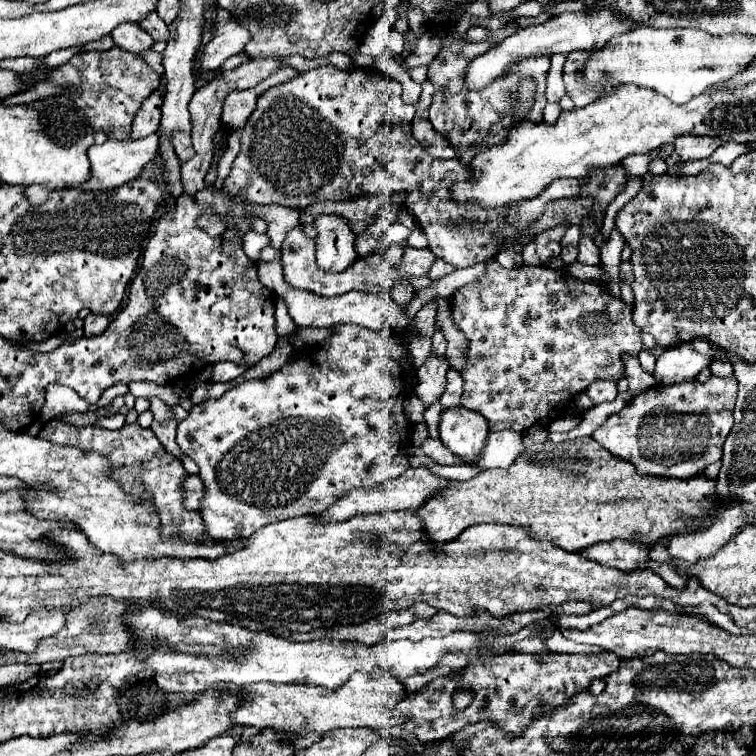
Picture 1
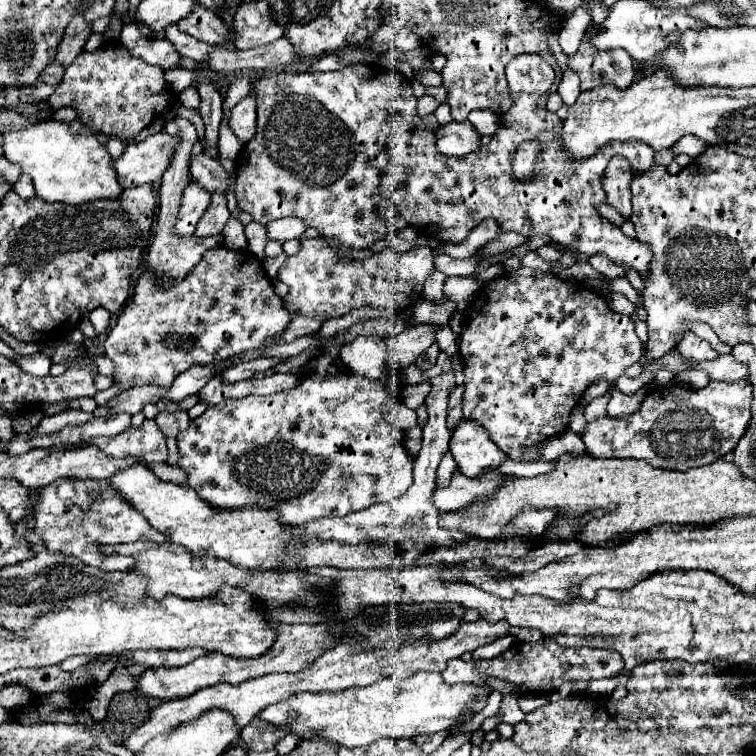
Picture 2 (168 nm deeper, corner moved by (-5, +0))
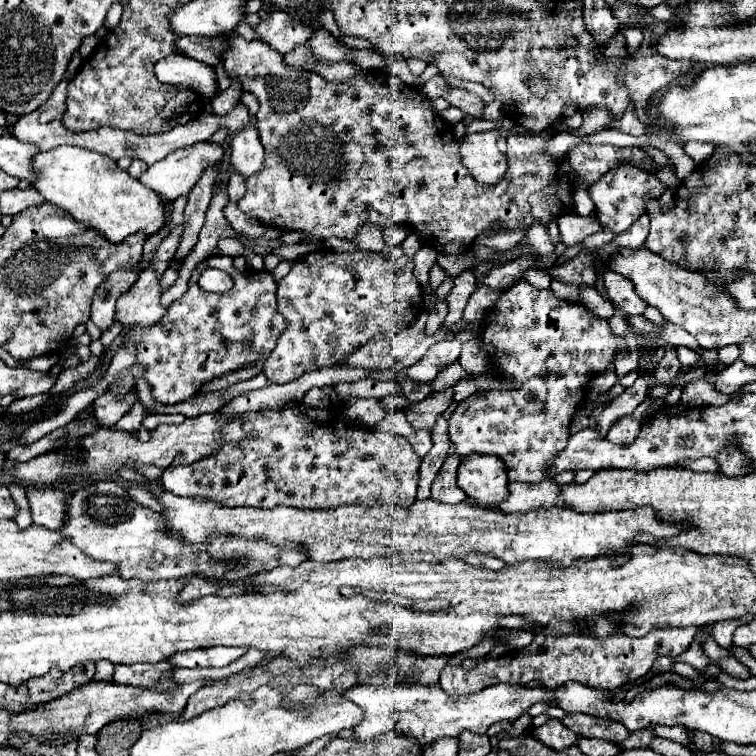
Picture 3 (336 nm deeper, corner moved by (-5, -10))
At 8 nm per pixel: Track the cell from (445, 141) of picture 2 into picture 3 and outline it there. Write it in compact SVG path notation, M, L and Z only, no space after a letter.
M502 118L500 128L468 134L458 140L460 160L478 182L494 184L504 176L506 156L500 154L496 142L502 134L508 134L510 128L514 128L514 120Z

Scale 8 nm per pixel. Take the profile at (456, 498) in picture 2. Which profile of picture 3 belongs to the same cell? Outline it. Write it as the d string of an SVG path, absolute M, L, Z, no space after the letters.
M550 478L542 480L538 484L522 484L522 482L510 482L508 484L508 496L502 500L502 504L490 504L488 508L502 510L502 512L516 512L516 510L534 510L534 508L548 508L554 504L562 504L558 500L560 486L554 484Z

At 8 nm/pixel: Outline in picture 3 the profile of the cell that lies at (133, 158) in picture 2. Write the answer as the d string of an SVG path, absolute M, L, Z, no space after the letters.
M198 142L180 150L170 152L166 158L150 164L142 174L140 174L140 182L148 188L152 188L162 200L176 200L178 196L186 196L190 192L190 188L200 180L202 176L202 168L208 168L208 164L218 164L222 160L222 146L218 144L208 144L208 142Z

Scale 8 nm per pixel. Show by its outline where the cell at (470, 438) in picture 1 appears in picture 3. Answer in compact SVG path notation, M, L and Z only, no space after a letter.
M462 456L458 486L478 504L494 504L508 496L508 476L498 456Z

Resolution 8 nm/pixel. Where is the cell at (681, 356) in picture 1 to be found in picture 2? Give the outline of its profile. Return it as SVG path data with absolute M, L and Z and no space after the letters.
M730 354L720 356L718 360L712 362L698 362L698 368L706 370L712 380L724 380L724 382L736 382L738 378L748 376L746 366L742 366L742 362L734 362Z

